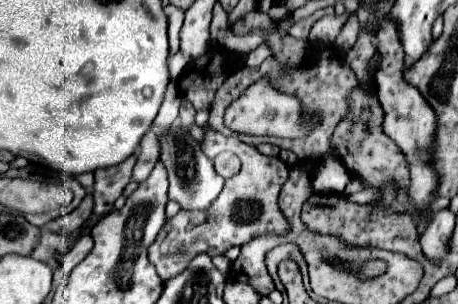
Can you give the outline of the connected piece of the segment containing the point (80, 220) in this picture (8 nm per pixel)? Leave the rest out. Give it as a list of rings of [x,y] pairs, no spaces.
[[[88,194],[74,212],[48,222],[46,228],[52,230],[52,232],[58,232],[58,234],[70,234],[76,228],[80,228],[84,224],[84,220],[92,214],[92,206],[94,206],[94,200],[92,200],[92,194]]]

